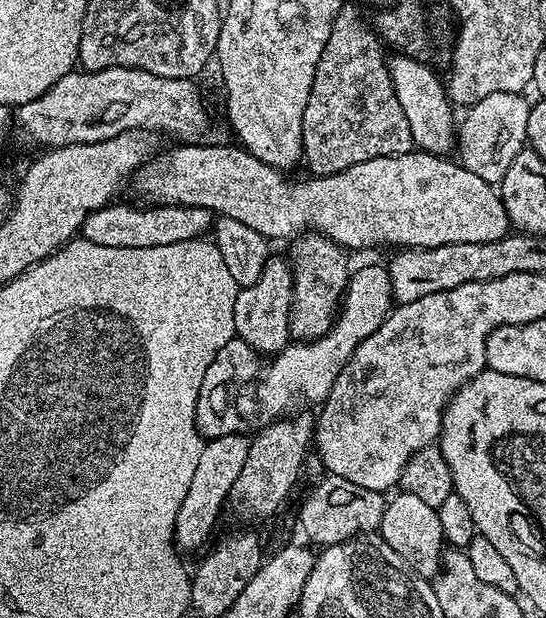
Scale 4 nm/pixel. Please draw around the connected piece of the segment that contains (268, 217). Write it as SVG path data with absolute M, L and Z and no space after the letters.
M179 144L176 150L171 150L168 154L160 153L151 159L145 166L140 166L133 178L135 190L140 194L140 199L151 204L162 204L165 206L196 206L210 210L212 215L241 220L241 224L249 224L255 232L261 232L261 236L268 240L274 238L288 238L294 240L308 232L323 234L326 238L332 238L336 244L343 247L348 252L354 250L371 250L374 246L383 246L388 242L391 248L418 248L428 250L434 246L444 246L445 244L475 244L477 242L492 242L507 237L512 229L509 216L505 212L505 204L500 198L498 189L492 183L481 180L481 176L473 176L465 167L456 164L450 157L429 154L423 149L414 149L410 154L401 156L377 156L373 160L361 160L361 164L353 164L353 168L345 168L341 172L324 174L322 176L307 176L304 182L291 183L286 173L282 170L275 170L269 164L257 160L242 145L235 146L199 146L203 144Z

